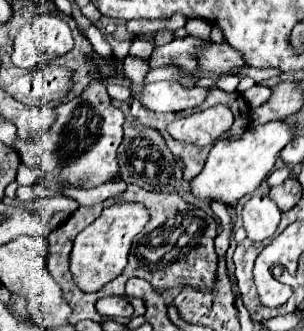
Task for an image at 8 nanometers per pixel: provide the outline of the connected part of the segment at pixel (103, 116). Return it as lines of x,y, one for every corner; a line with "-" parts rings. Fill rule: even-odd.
102,80
94,82
82,98
74,98
56,108
58,120
54,122
50,136
40,142
24,142
18,140
16,148
26,166
40,166
44,168
44,178
40,184
48,186
54,194
60,194
60,186
56,180
66,180
76,186
98,186
102,182
112,180
118,174
116,150
122,142
122,124
124,114
112,106
106,84

